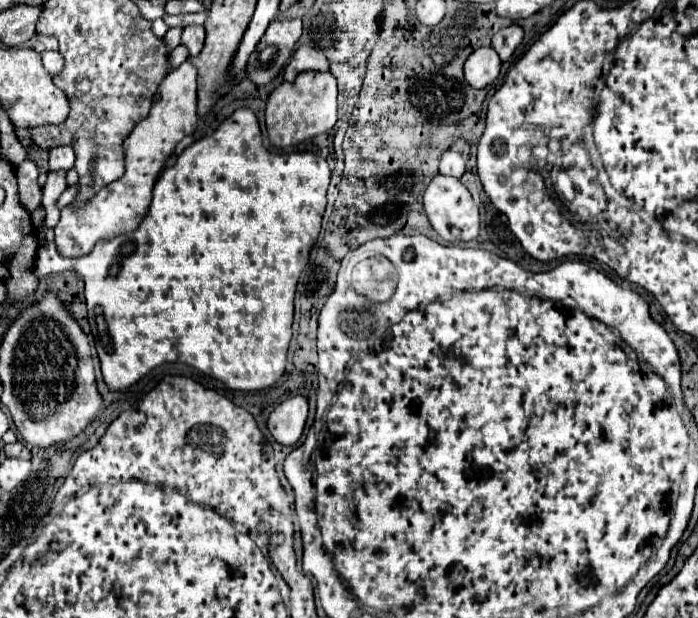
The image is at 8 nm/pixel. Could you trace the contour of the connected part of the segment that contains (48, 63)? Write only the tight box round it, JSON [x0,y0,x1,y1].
[42,52,64,76]

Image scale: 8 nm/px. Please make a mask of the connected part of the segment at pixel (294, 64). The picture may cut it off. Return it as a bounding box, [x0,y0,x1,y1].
[284,46,330,80]

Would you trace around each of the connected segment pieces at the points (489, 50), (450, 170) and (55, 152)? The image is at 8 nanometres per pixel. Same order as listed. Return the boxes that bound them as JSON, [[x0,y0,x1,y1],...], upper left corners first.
[[464,46,502,88],[440,150,466,178],[48,146,74,170]]

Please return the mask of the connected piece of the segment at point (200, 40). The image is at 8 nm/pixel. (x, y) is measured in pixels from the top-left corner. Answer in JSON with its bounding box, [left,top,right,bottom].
[182,26,204,56]

